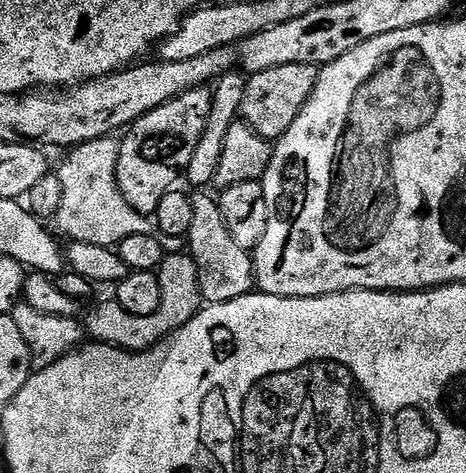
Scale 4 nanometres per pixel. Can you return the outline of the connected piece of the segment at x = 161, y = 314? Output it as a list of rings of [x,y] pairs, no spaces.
[[[176,268],[173,272],[159,273],[162,286],[162,306],[154,310],[146,318],[138,318],[138,314],[126,314],[122,306],[114,302],[108,302],[101,308],[96,308],[86,320],[86,332],[93,341],[110,344],[114,348],[123,348],[125,352],[144,352],[152,348],[160,340],[164,340],[174,330],[186,326],[190,318],[194,318],[202,307],[200,295],[200,283],[196,280],[195,271],[184,268]]]

